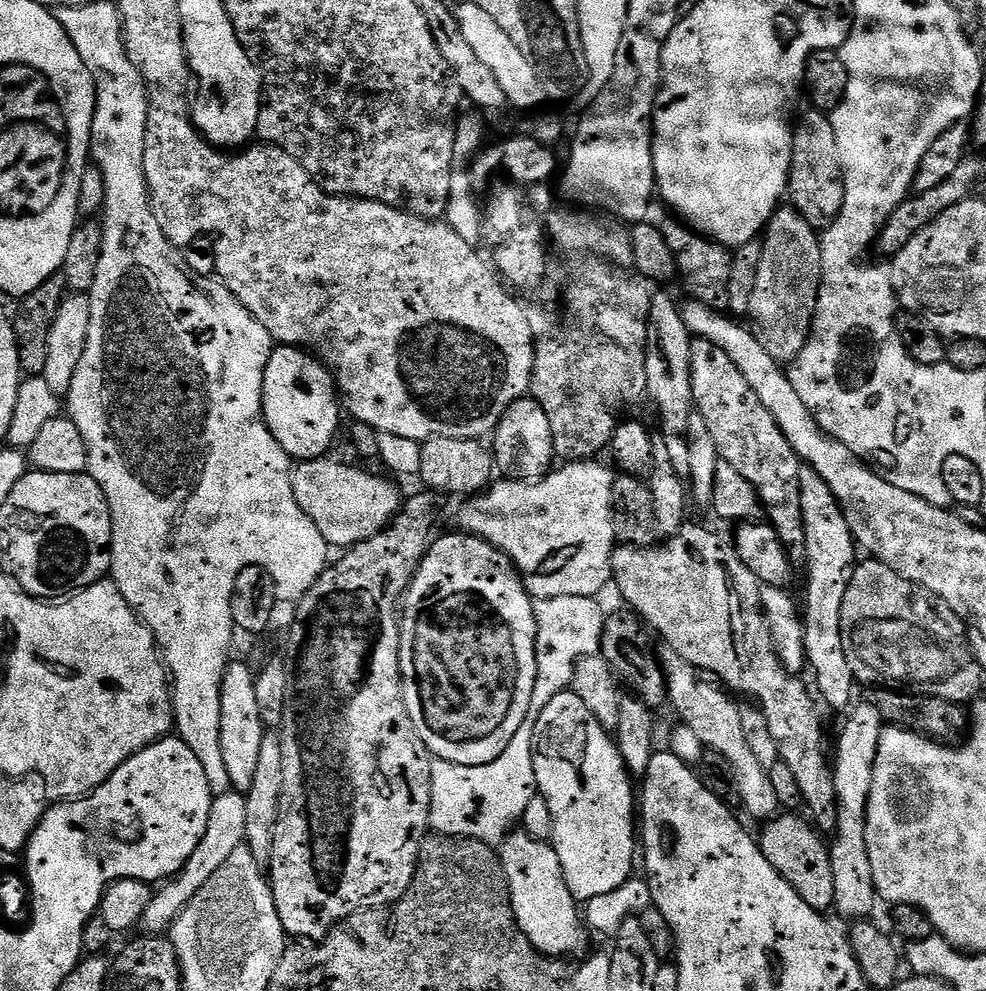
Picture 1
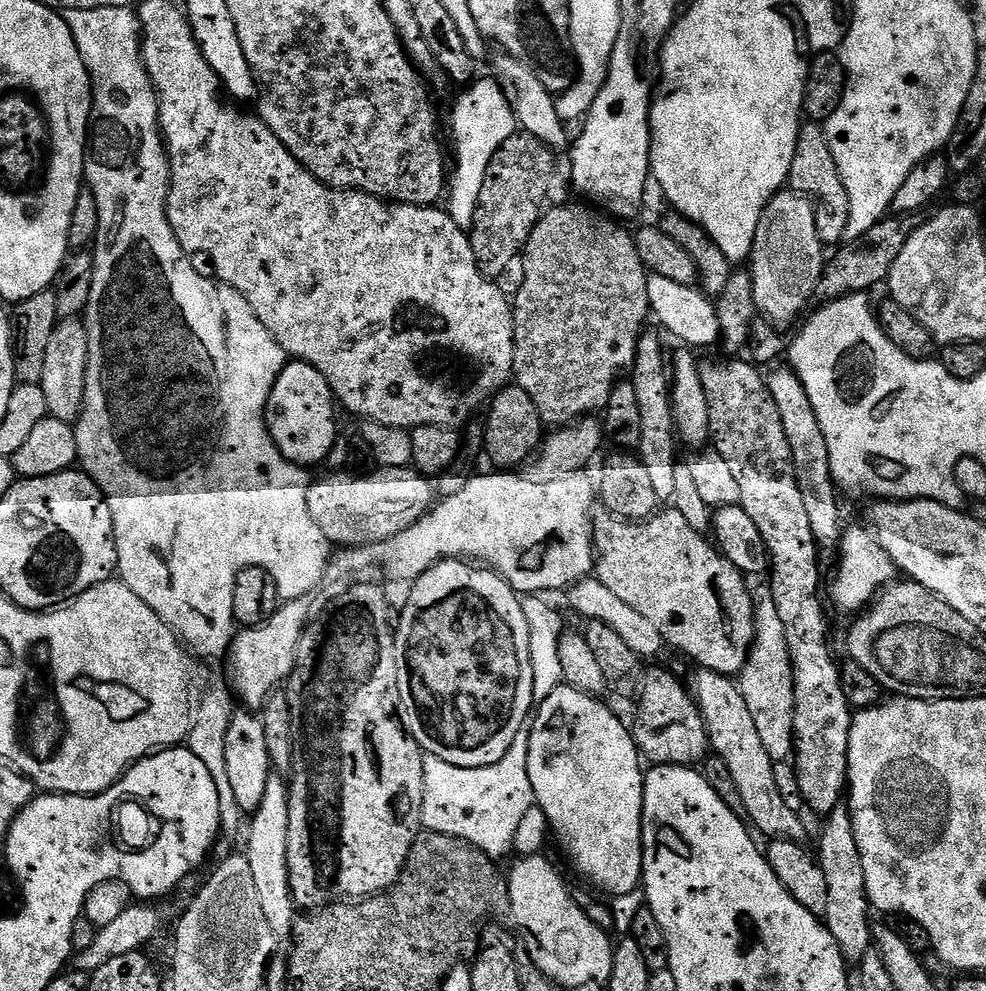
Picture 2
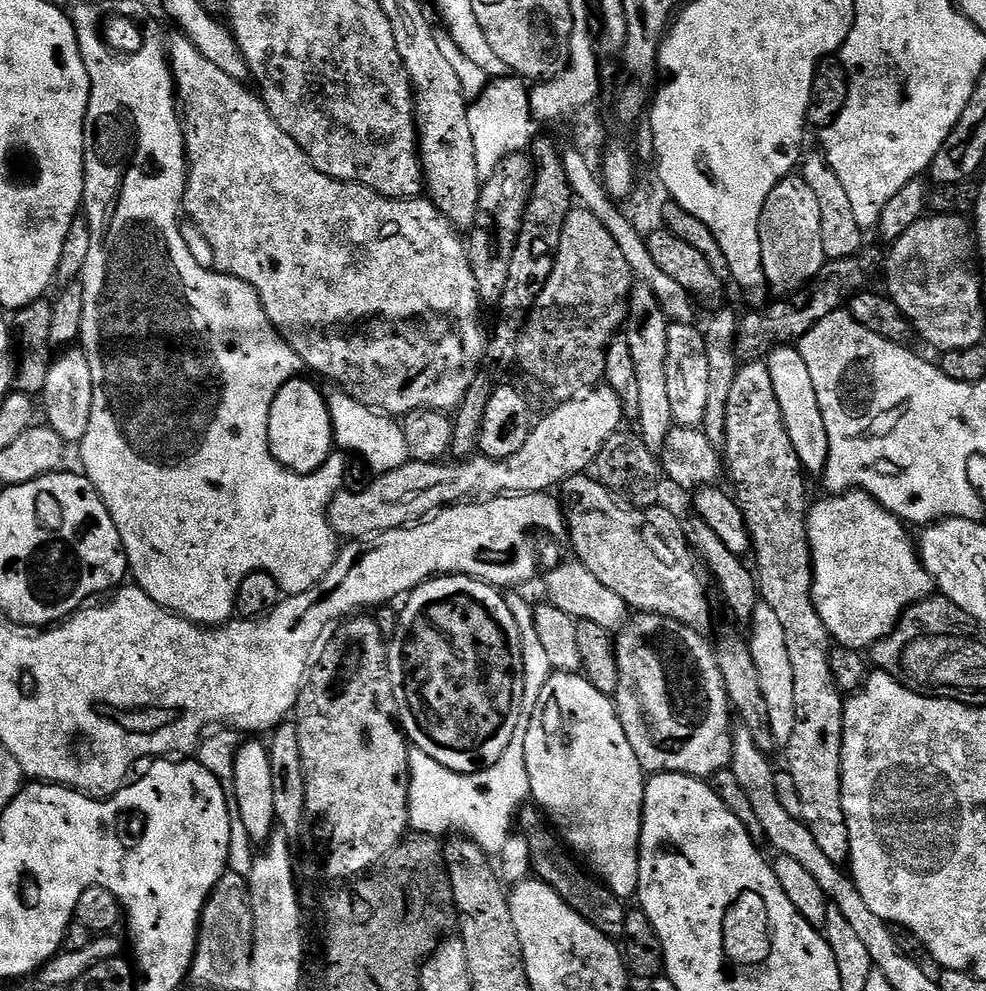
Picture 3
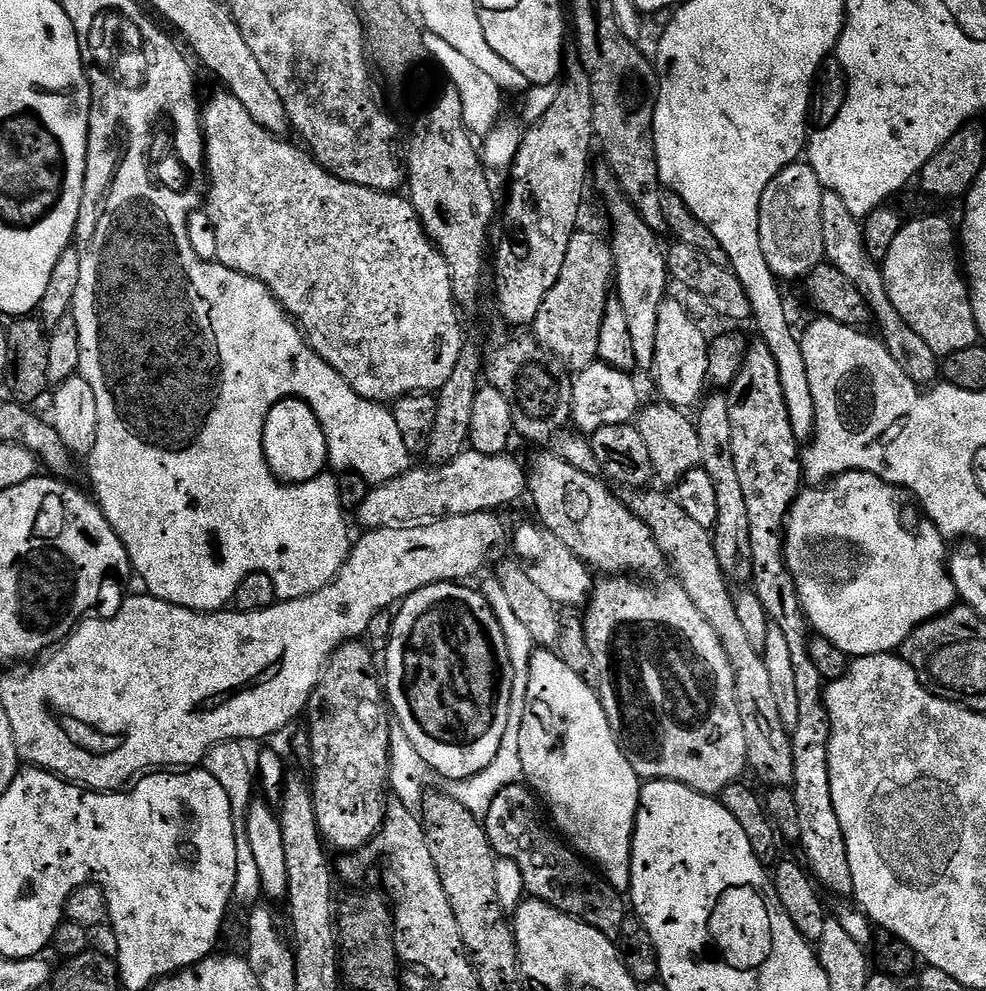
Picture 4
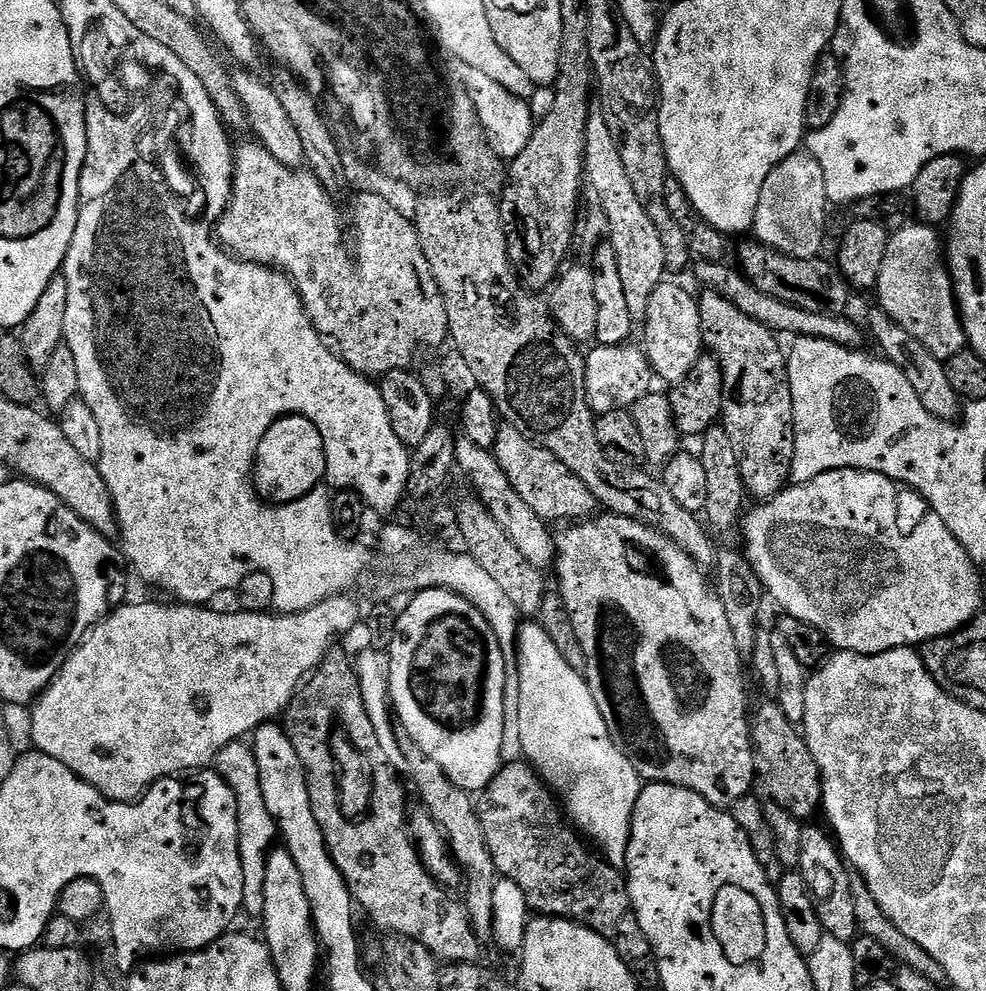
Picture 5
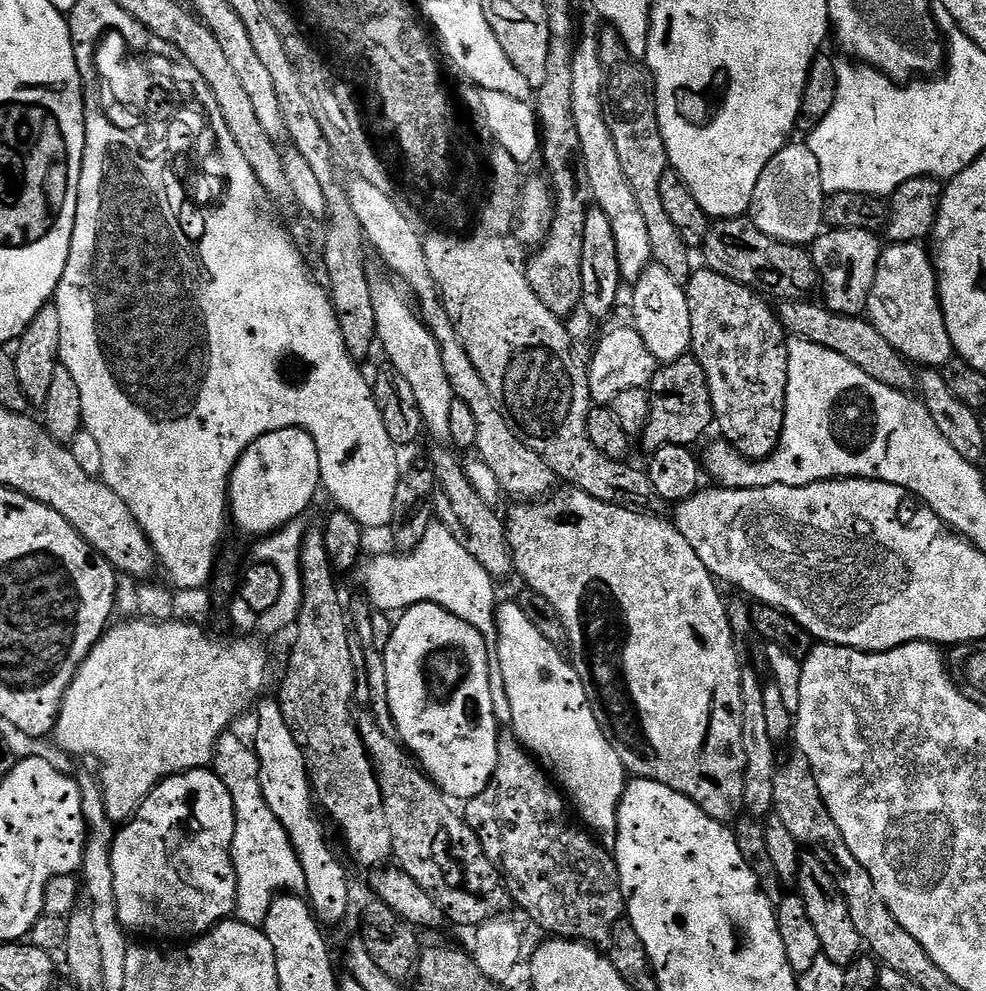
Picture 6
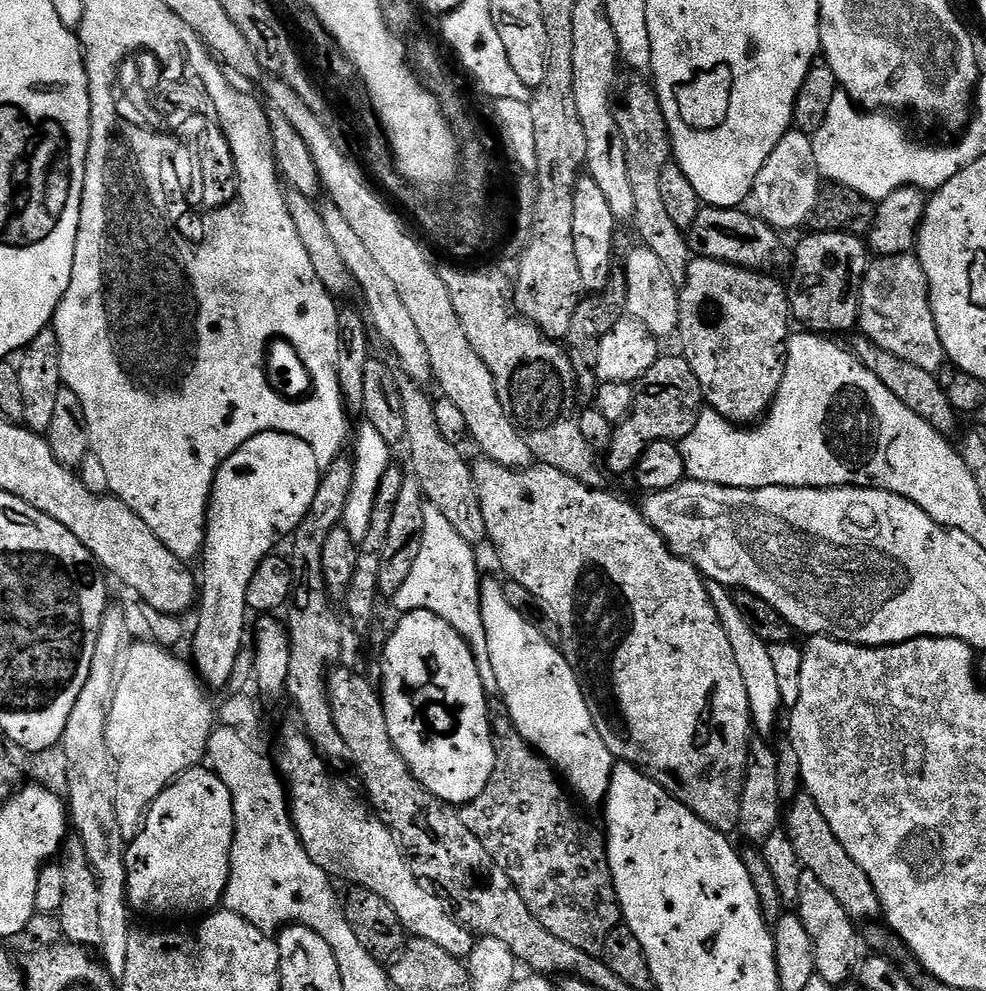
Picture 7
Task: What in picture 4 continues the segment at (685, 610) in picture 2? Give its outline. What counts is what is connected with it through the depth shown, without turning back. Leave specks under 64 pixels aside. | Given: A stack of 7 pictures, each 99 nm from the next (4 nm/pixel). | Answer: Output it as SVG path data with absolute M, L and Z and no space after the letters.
M544 450L540 457L532 464L532 472L527 473L528 477L528 487L526 489L527 495L530 497L532 495L532 504L536 507L536 512L540 517L538 517L539 523L543 527L547 528L549 532L553 532L558 538L558 542L562 542L562 546L566 546L572 551L580 560L583 560L585 564L588 565L589 569L597 570L596 568L601 568L604 572L652 572L655 568L660 568L663 564L666 564L666 557L664 551L658 546L658 542L654 542L654 534L650 532L650 526L646 526L646 522L642 522L639 518L633 514L622 501L620 501L619 495L614 491L611 492L607 488L609 485L605 483L603 479L586 474L582 470L578 470L574 466L570 466L570 462L566 462L560 456L557 456L555 451Z

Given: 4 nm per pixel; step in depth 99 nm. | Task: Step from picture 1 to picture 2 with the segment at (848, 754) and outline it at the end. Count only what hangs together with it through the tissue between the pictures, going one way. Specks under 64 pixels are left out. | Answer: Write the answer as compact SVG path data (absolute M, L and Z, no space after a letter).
M847 807L835 808L826 820L824 833L820 836L820 852L818 848L820 869L826 874L826 914L822 919L830 934L834 934L834 942L838 942L838 950L845 961L859 962L874 944L872 924L868 920L870 905L866 894L866 874L862 874L862 854L854 840L854 822Z

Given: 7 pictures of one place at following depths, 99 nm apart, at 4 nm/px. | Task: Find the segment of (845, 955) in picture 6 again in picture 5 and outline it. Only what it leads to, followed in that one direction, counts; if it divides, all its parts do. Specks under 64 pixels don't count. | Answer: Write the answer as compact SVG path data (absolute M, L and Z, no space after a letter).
M808 822L803 825L802 858L798 871L802 874L802 878L810 890L816 913L822 922L825 933L839 940L851 942L858 935L856 915L854 914L856 895L852 893L853 879L850 877L849 865L835 839L827 831L825 832L816 825L816 822Z

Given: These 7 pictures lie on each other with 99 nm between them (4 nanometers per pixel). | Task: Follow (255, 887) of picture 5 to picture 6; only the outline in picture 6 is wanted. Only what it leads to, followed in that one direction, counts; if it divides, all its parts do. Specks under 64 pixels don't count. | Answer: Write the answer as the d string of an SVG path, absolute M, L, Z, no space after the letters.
M229 730L220 735L211 767L226 790L230 790L236 811L236 833L232 843L232 861L236 867L235 915L244 924L260 926L277 896L304 892L306 874L302 874L302 862L298 862L282 822L274 818L274 810L266 804L255 747L234 733Z

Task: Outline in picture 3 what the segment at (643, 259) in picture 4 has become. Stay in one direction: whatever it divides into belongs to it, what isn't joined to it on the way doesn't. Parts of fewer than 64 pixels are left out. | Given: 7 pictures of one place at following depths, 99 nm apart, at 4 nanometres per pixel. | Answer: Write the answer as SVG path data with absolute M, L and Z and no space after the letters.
M637 283L628 294L626 327L622 336L630 346L630 362L634 366L634 378L638 382L638 406L634 409L634 416L640 419L638 435L654 453L659 453L666 434L674 426L670 414L670 397L666 391L666 338L669 323L652 291L644 284Z

